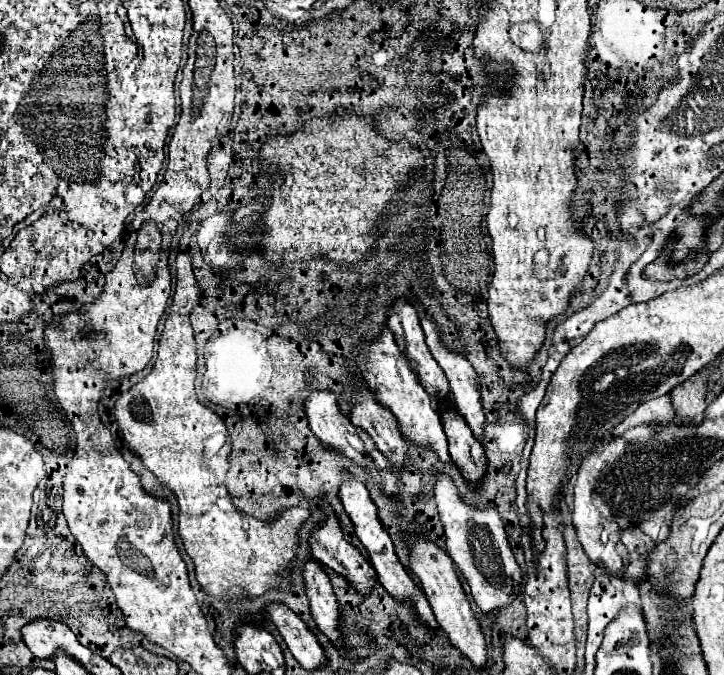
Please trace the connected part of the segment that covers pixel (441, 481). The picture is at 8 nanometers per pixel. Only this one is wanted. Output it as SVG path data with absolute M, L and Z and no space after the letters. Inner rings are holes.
M431 469L429 473L435 483L435 503L445 529L447 553L457 565L457 569L465 575L477 607L483 613L491 613L495 609L509 605L517 595L515 589L519 587L523 573L513 557L513 551L507 541L507 533L497 509L489 505L483 505L483 507L467 505L461 499L451 475L435 469Z

